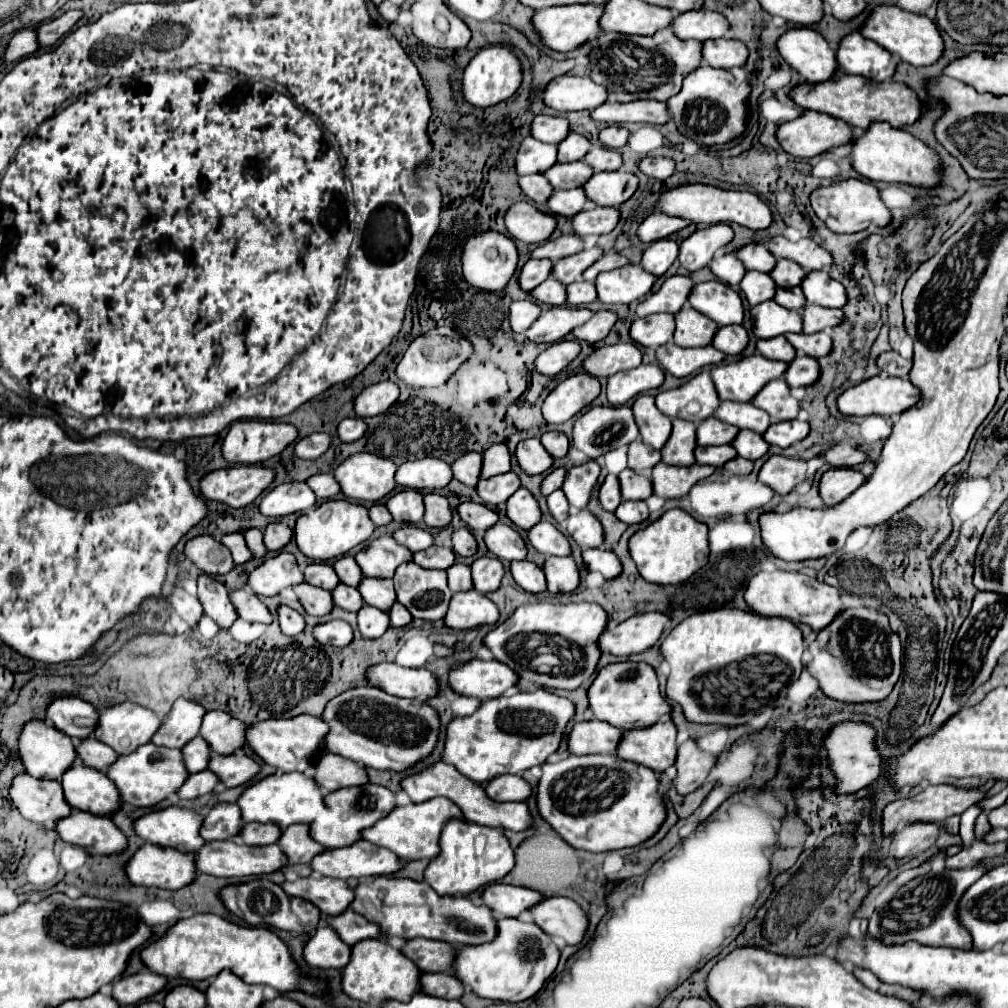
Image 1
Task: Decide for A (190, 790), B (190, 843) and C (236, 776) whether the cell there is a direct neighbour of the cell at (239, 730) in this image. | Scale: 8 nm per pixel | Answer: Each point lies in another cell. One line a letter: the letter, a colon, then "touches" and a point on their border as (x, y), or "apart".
A: apart
B: apart
C: touches (225, 755)

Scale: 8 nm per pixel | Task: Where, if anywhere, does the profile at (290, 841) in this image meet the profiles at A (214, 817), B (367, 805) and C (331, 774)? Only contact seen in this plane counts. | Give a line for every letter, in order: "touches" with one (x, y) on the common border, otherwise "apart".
A: apart
B: touches (315, 839)
C: apart

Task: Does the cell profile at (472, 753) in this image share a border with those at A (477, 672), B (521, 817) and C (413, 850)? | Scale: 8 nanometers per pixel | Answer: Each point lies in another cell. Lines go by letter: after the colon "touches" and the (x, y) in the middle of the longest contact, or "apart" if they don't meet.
A: touches (492, 697)
B: touches (462, 773)
C: apart

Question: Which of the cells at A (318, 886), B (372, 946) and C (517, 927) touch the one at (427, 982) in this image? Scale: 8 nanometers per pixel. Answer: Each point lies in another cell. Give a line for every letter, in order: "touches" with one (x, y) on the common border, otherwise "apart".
A: apart
B: touches (420, 983)
C: touches (460, 980)

